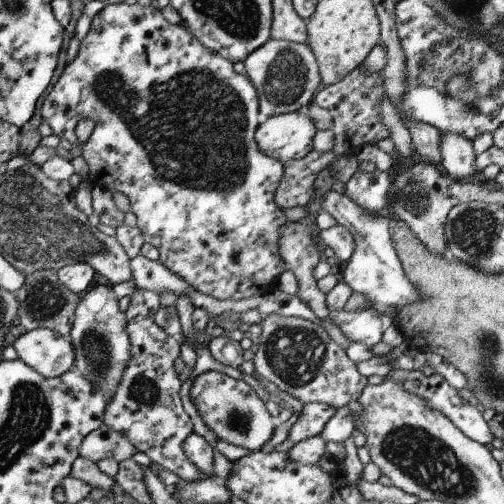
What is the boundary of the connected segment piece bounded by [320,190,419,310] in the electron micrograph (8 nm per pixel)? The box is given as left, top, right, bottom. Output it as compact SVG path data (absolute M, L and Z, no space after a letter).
M331 190L322 200L322 209L328 211L338 225L345 226L355 242L355 249L344 268L342 280L353 292L363 294L367 305L382 310L388 306L403 307L411 305L419 299L419 292L413 287L404 272L402 263L397 255L392 233L388 229L388 216L372 214L359 204L356 204L348 195Z

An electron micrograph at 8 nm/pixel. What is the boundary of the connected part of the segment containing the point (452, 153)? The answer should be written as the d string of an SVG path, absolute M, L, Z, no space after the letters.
M441 133L440 152L442 170L454 180L481 179L475 170L473 141L458 133Z

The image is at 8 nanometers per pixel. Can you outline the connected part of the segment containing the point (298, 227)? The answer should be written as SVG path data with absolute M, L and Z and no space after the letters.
M304 218L301 221L290 223L287 222L284 226L280 227L281 237L279 240L279 251L282 260L285 262L287 270L292 270L294 276L298 280L299 292L296 294L301 298L314 312L318 318L319 323L328 332L328 335L335 343L337 343L343 350L349 348L351 341L344 336L341 328L330 320L330 311L326 307L325 294L318 288L317 280L314 279L314 268L320 262L320 255L316 249L316 241L312 237L312 221Z

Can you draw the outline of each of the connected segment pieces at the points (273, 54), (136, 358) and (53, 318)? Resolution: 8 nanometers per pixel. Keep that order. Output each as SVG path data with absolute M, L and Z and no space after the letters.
M270 38L260 48L251 52L243 63L244 72L256 87L259 114L264 118L293 113L307 107L322 87L319 64L307 43Z
M138 288L132 294L130 305L125 311L127 320L126 330L131 344L130 358L114 394L106 405L103 423L108 425L108 428L123 434L136 447L137 451L147 454L154 465L157 465L163 470L175 472L182 482L191 483L201 481L208 476L205 476L186 456L183 449L183 442L193 432L193 427L190 416L186 413L184 407L182 407L179 393L182 384L178 377L179 374L174 370L174 361L180 355L180 344L178 343L178 338L166 334L155 323L155 314L160 309L159 294L146 290L145 288Z
M52 269L34 271L26 276L25 283L17 290L16 296L19 302L17 318L21 326L25 328L24 331L47 328L60 333L64 338L70 337L80 296L58 280L57 271Z

